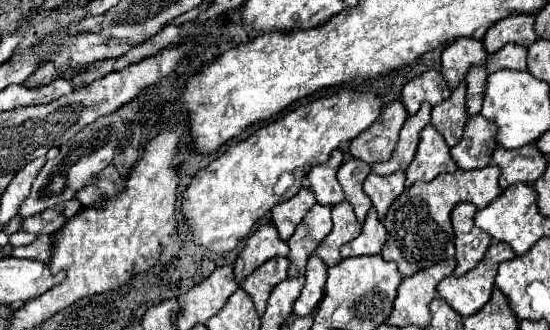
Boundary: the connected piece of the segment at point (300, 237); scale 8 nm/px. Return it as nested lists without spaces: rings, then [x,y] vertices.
[[[315,204],[289,238],[289,276],[303,276],[305,264],[321,240],[331,232],[331,206]]]

